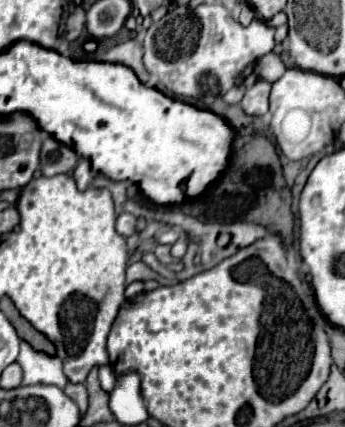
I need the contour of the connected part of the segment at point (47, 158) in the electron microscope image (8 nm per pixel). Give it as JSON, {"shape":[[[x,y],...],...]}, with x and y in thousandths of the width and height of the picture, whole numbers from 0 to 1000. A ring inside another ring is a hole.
{"shape":[[[151,319],[128,323],[122,361],[116,361],[116,398],[128,412],[162,412],[162,407],[203,407],[226,384],[220,356],[157,328]]]}

